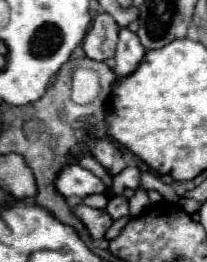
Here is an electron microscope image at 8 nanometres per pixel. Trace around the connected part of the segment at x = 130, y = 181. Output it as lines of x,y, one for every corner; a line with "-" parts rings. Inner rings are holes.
127,167
122,173
112,177
112,187
107,194
121,195
126,188
136,190
140,186
140,176
140,170
137,167

